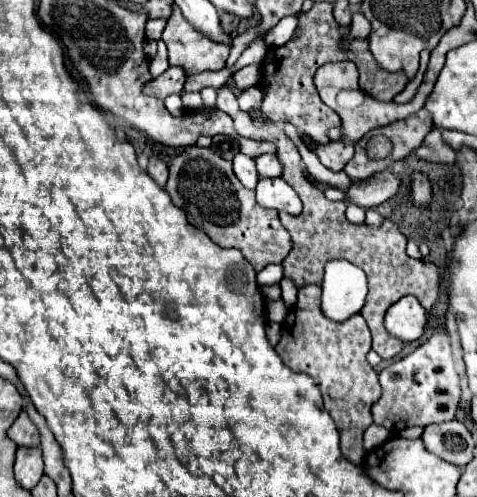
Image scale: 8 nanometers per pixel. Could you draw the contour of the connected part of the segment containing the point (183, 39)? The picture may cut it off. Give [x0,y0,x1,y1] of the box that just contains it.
[162,4,230,76]

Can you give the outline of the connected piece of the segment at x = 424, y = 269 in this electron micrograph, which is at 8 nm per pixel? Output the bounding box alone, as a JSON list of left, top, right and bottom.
[216,84,440,360]

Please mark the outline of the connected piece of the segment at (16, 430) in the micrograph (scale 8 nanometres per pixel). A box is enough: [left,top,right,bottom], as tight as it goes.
[8,410,40,446]

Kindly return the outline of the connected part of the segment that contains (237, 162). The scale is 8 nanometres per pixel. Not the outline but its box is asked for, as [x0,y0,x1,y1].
[232,154,258,190]

